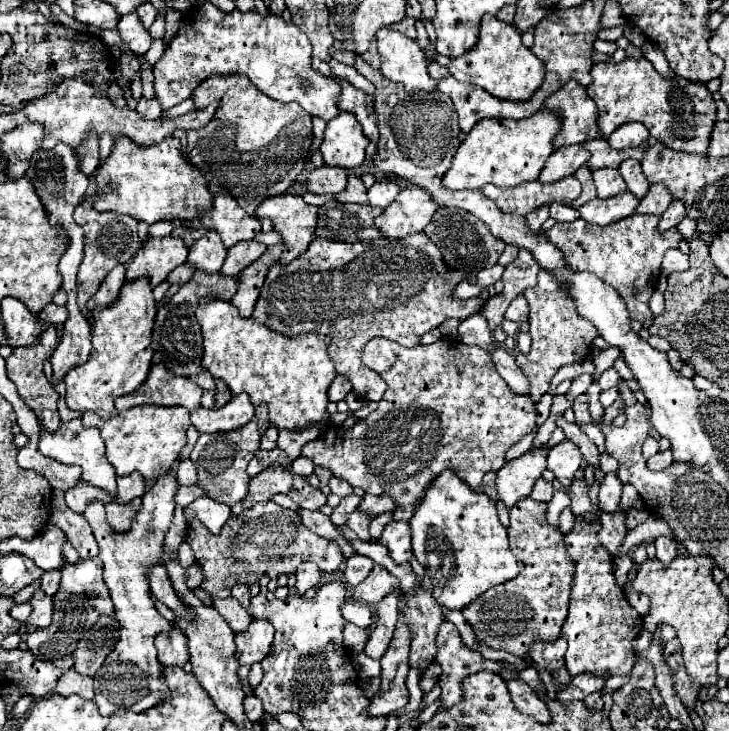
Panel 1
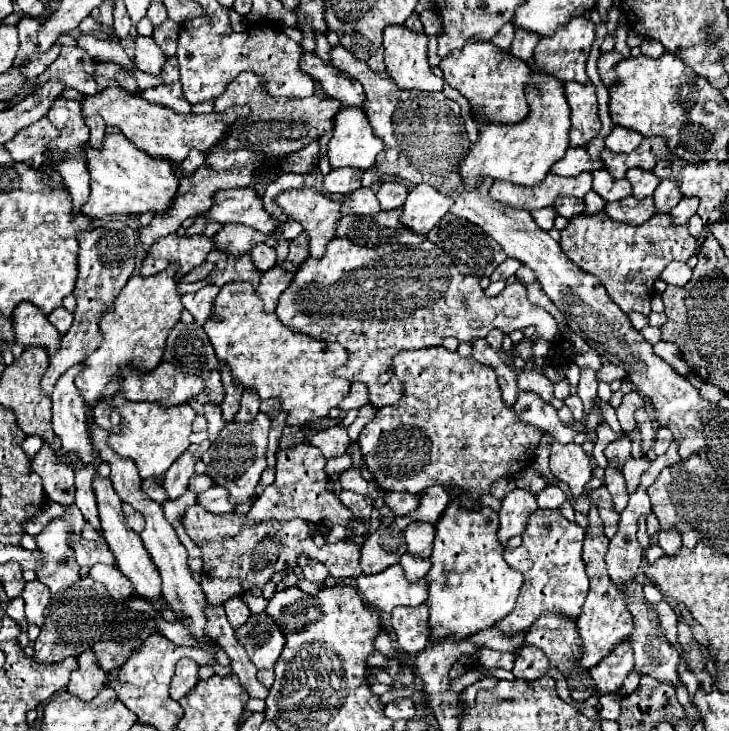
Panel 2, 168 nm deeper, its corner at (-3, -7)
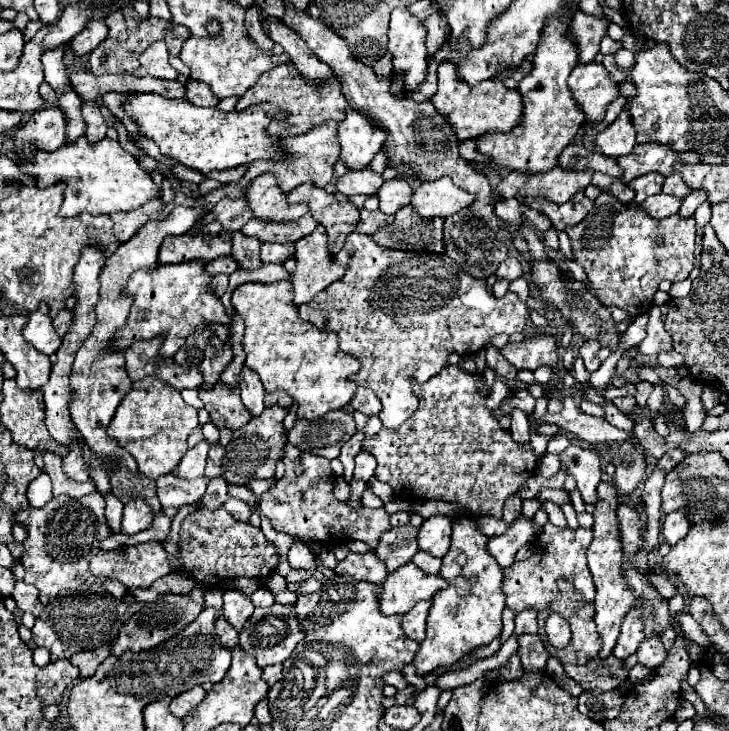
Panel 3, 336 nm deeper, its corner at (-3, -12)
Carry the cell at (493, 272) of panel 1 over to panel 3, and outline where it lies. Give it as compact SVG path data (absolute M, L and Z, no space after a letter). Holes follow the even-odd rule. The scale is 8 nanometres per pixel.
M509 258L507 262L503 262L499 268L497 268L497 272L495 272L495 276L497 276L497 280L515 280L515 278L519 278L523 274L523 266L521 266L521 262L517 260L517 258Z

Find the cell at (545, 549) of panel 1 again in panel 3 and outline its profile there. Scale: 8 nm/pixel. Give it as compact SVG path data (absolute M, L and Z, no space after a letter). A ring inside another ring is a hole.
M547 522L535 538L535 552L527 560L523 560L523 562L515 560L509 568L503 570L503 576L505 576L503 590L509 592L507 608L511 608L515 614L519 614L523 610L537 610L537 612L549 610L551 602L561 598L561 592L557 586L559 580L569 582L575 588L575 592L581 594L587 602L593 600L595 586L593 586L591 572L587 568L587 558L585 558L585 552L589 548L591 540L593 540L591 528L571 530L571 528L557 528L551 522Z

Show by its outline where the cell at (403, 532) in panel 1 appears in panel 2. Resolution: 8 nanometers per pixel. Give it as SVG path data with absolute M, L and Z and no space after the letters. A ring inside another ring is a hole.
M413 521L405 529L405 539L407 539L407 551L409 553L423 557L423 559L429 559L433 539L435 539L435 525L427 523L427 521Z

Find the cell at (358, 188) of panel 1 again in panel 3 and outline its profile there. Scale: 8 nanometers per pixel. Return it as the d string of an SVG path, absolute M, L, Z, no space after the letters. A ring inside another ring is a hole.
M363 208L363 210L361 210L359 224L355 226L355 232L371 234L371 232L375 232L377 228L387 226L391 220L393 220L393 216L387 216L387 214L383 214L381 210L365 210L365 208Z

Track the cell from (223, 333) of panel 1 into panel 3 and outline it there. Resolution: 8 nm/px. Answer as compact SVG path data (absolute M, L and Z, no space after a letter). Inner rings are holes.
M279 280L273 284L259 284L259 282L249 282L239 286L233 296L231 296L231 304L235 308L235 312L243 318L245 322L245 334L243 334L243 350L247 354L245 366L251 368L253 372L259 374L265 392L287 392L293 402L297 404L297 418L305 418L305 420L317 420L323 418L327 412L339 410L345 404L349 404L349 400L355 394L357 384L351 380L351 374L359 370L359 362L341 352L337 346L337 336L323 332L307 322L301 322L297 316L297 308L291 304L291 280Z

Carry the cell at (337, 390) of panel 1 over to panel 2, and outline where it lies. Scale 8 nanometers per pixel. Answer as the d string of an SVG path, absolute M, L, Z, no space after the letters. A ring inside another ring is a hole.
M353 383L349 395L339 403L341 411L349 411L349 409L361 409L363 405L369 403L369 391L367 385L363 383Z

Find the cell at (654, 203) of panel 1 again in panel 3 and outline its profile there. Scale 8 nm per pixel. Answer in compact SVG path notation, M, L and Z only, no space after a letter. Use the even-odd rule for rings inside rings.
M673 172L671 176L665 178L663 194L671 194L671 196L677 196L677 198L683 200L689 192L691 192L691 188L687 188L687 184L681 180L681 176L677 172Z

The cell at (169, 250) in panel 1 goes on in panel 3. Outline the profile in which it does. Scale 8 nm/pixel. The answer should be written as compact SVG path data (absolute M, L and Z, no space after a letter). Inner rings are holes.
M183 234L167 236L159 250L159 264L179 264L189 260L211 262L219 256L229 256L231 244L221 240L219 234Z

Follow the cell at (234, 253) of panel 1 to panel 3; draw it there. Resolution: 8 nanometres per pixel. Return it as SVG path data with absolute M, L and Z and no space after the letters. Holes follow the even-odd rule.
M263 244L261 246L261 262L265 264L283 264L293 254L293 244Z

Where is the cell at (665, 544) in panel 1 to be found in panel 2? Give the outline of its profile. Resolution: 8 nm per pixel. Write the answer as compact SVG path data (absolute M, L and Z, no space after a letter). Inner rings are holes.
M659 531L657 539L659 539L657 543L665 551L665 555L675 555L679 551L679 547L681 547L679 531Z

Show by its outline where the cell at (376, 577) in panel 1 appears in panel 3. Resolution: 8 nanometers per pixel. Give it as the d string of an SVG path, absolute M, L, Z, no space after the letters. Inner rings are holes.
M407 562L395 574L389 574L385 584L381 584L379 608L383 614L403 614L409 612L419 600L431 600L431 596L447 588L447 582L437 576L427 576L415 568L413 562Z

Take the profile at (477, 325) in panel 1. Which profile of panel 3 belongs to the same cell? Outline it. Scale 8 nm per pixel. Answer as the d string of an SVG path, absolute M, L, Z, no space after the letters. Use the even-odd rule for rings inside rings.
M523 410L511 412L511 436L519 444L529 442L529 416Z

